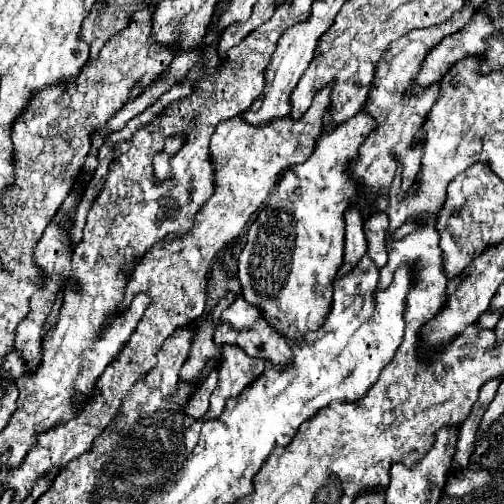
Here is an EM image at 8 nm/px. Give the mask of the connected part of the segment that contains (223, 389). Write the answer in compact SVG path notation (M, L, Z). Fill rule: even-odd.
M224 344L220 380L210 398L210 410L208 410L206 418L218 418L222 414L224 402L228 398L240 394L240 390L244 390L244 386L248 386L248 382L252 382L252 378L258 378L262 372L264 372L262 358L248 356L240 346Z

